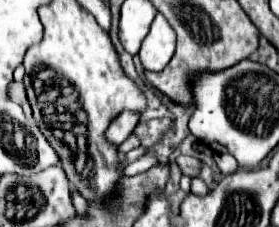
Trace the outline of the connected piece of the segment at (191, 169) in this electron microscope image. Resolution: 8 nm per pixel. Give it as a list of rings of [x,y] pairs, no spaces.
[[[178,156],[178,158],[176,158],[176,164],[178,164],[180,170],[182,170],[186,176],[190,176],[190,178],[198,176],[198,172],[200,172],[200,160],[198,160],[198,158]]]

